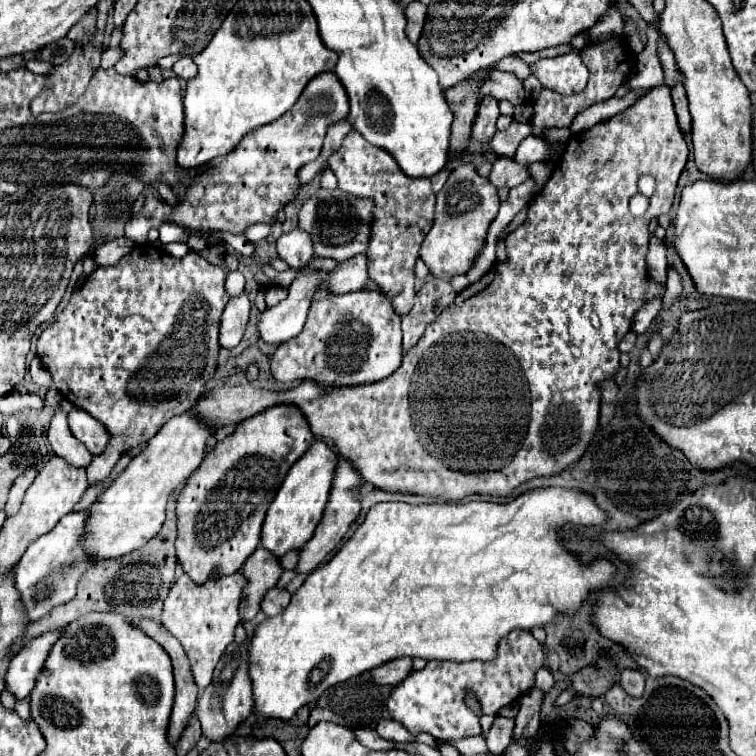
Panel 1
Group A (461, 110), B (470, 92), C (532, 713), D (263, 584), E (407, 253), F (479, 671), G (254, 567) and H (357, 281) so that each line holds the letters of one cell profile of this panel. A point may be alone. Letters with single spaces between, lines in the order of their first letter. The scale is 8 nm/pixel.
A B
C
D G
E
F
H

